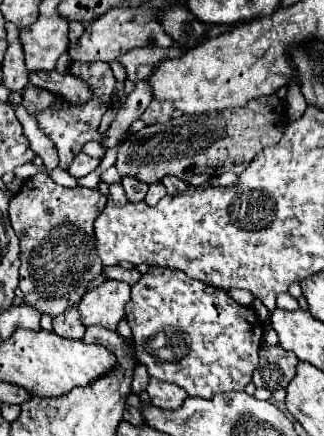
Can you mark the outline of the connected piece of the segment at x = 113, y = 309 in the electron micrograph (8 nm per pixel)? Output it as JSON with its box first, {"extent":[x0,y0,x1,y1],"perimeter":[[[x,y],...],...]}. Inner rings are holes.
{"extent":[78,281,130,329],"perimeter":[[[104,281],[100,287],[88,291],[78,303],[82,323],[116,329],[124,319],[124,305],[130,301],[130,285],[124,281]]]}

